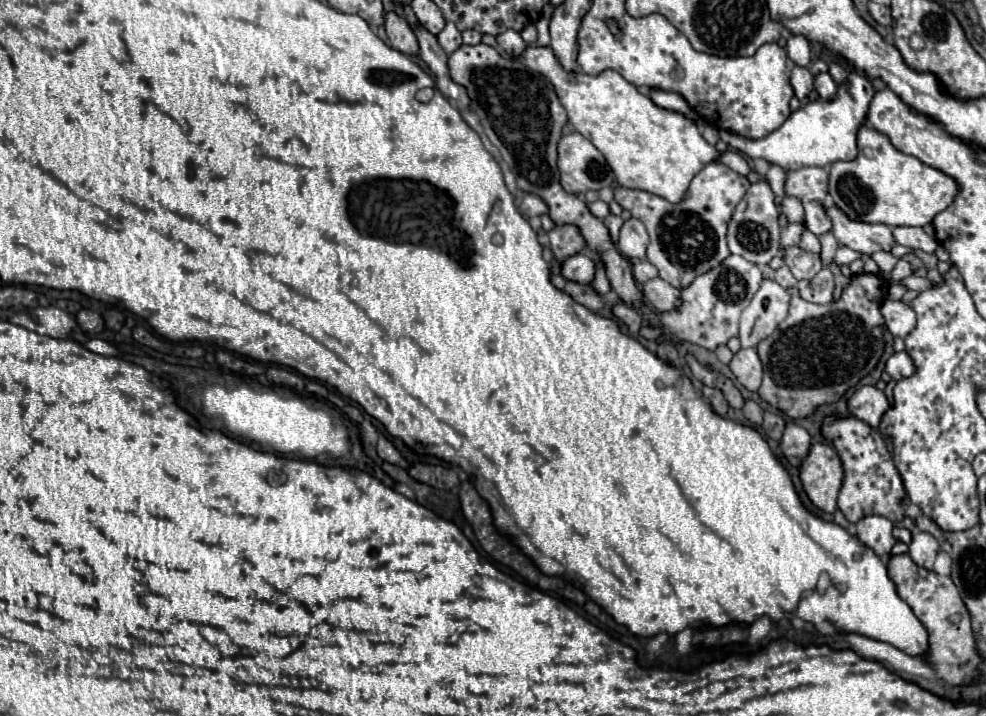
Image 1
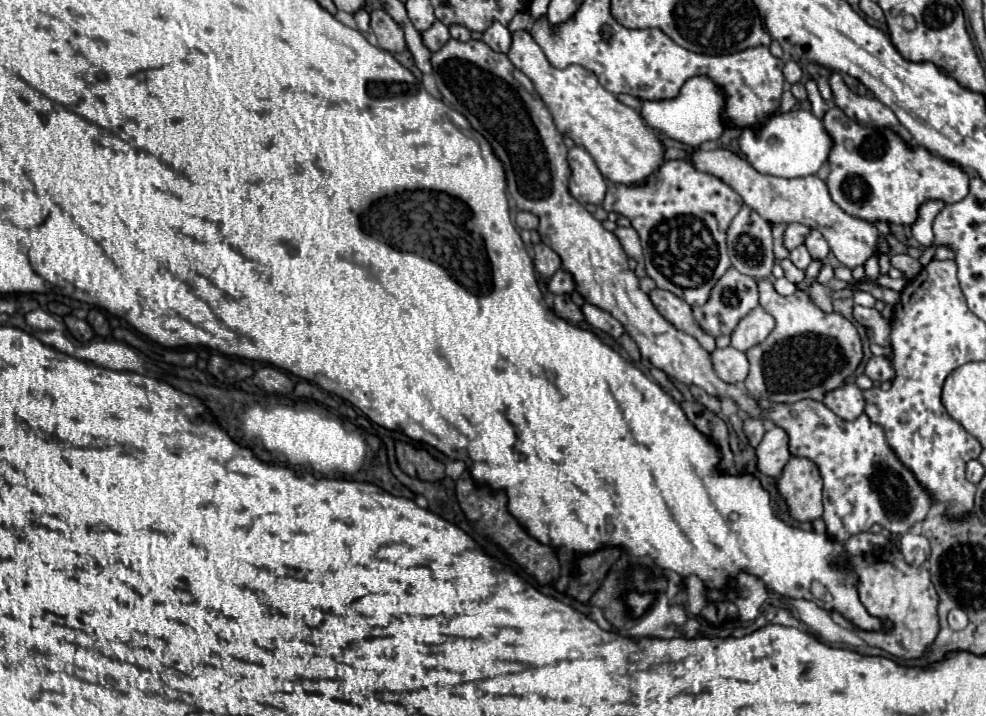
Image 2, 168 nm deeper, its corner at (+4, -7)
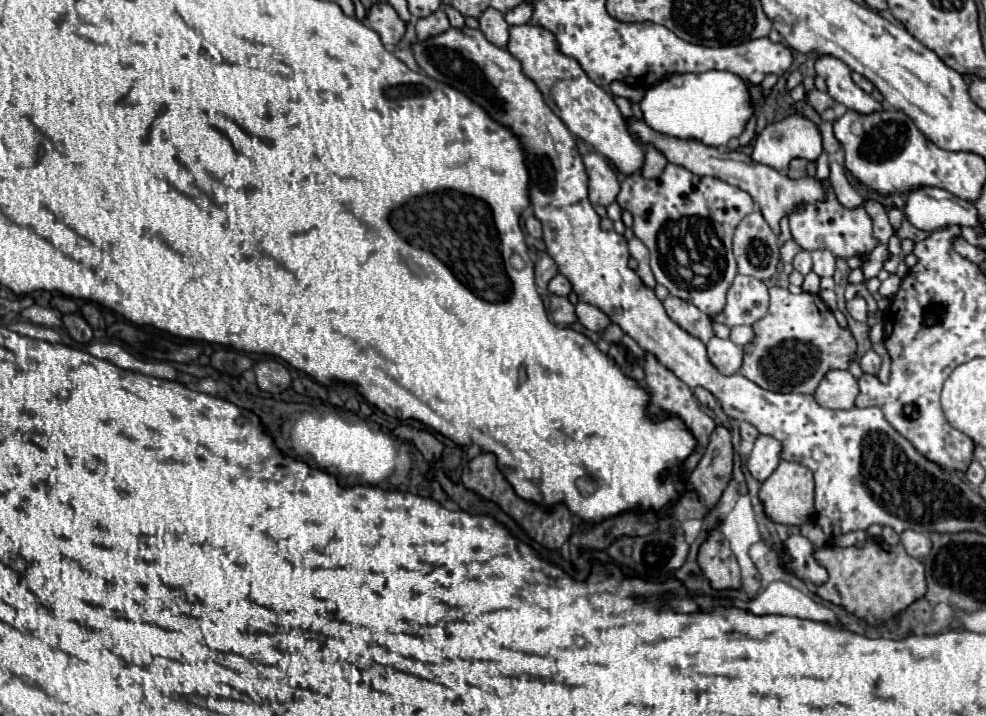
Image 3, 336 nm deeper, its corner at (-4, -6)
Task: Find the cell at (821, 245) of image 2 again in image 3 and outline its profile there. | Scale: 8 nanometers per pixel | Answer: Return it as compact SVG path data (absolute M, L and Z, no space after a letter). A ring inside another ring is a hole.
M818 249L818 251L812 251L812 261L814 261L814 267L812 271L818 275L818 277L832 277L834 275L834 255L830 251L824 251L824 249Z

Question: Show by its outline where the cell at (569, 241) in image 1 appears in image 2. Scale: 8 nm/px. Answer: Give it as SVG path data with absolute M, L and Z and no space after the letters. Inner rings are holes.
M542 242L534 246L534 252L536 252L534 254L534 266L540 272L540 276L548 280L562 266L562 260L550 246L546 246Z

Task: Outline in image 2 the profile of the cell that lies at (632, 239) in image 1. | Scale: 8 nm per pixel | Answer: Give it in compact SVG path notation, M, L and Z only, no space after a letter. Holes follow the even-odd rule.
M628 226L628 228L616 228L614 234L616 234L616 238L620 240L622 250L624 250L630 258L634 258L634 260L638 262L638 266L636 266L636 276L638 276L638 278L646 276L646 272L644 272L644 254L642 254L642 244L640 244L638 232L636 232L632 226Z

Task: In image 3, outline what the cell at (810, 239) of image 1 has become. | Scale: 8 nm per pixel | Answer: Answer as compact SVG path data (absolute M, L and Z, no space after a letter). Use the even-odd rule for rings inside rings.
M800 251L800 253L794 257L792 265L794 265L794 269L800 271L802 275L810 273L810 271L812 271L812 259L810 259L810 253L808 253L808 251Z

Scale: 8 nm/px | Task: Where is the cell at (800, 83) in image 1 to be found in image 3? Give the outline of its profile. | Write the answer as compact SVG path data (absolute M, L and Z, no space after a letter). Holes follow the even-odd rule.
M818 89L810 91L806 97L808 97L810 107L814 107L818 113L822 113L822 111L826 111L828 107L834 105L834 99L832 99L828 93L822 93L822 91L818 91Z

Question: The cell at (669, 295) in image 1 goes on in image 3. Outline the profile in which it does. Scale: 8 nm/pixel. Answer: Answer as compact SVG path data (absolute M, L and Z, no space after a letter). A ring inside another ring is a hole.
M668 295L664 299L664 309L668 313L668 317L680 325L684 331L688 331L692 337L708 343L710 337L714 337L712 331L712 319L708 315L704 315L698 307L694 307L688 301L682 301L678 297Z

